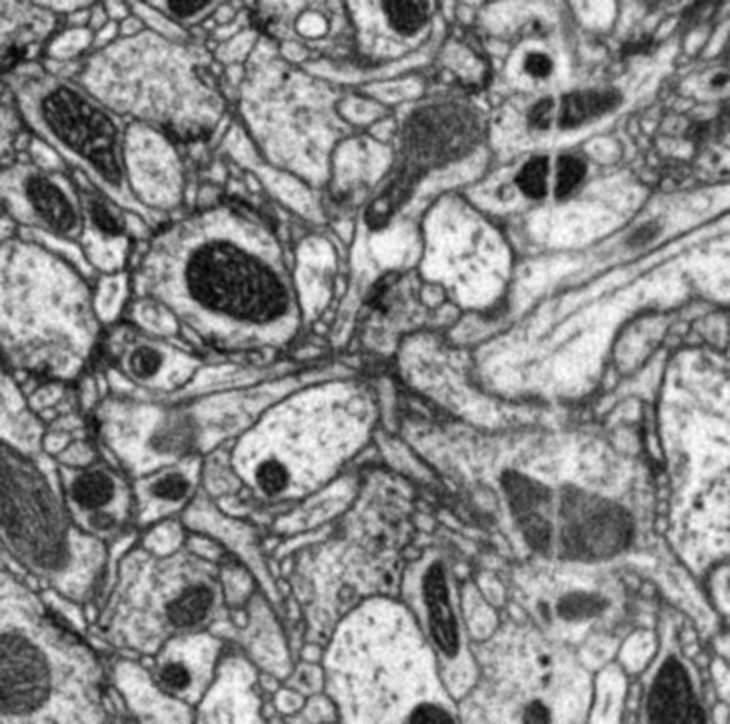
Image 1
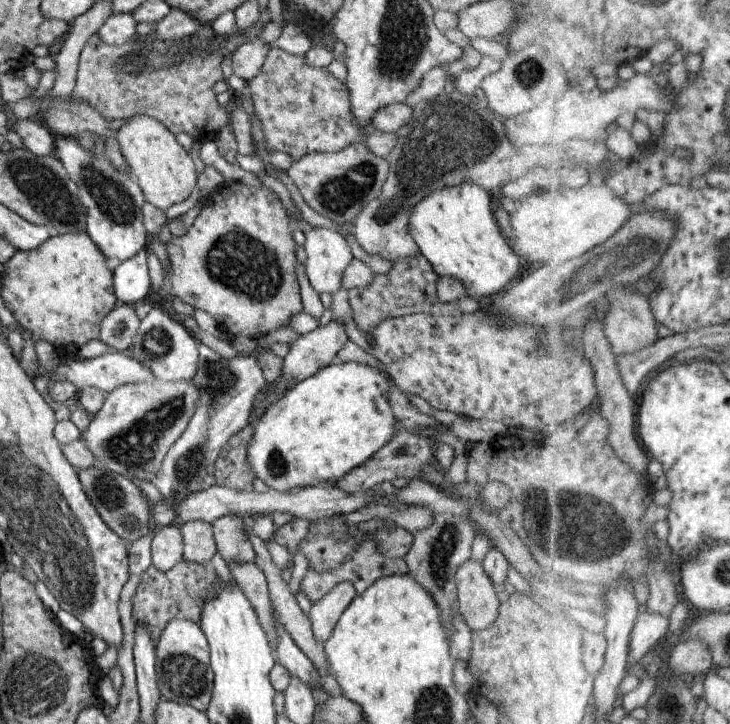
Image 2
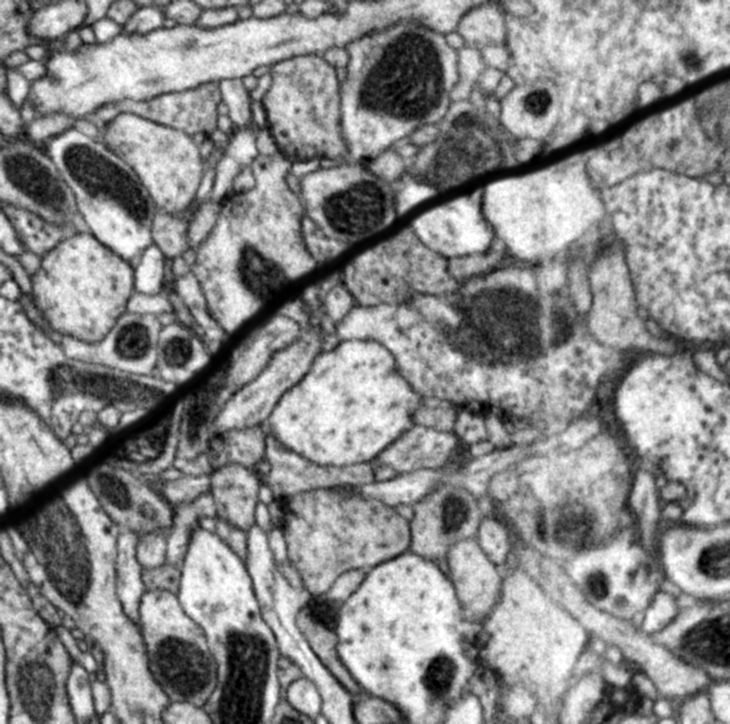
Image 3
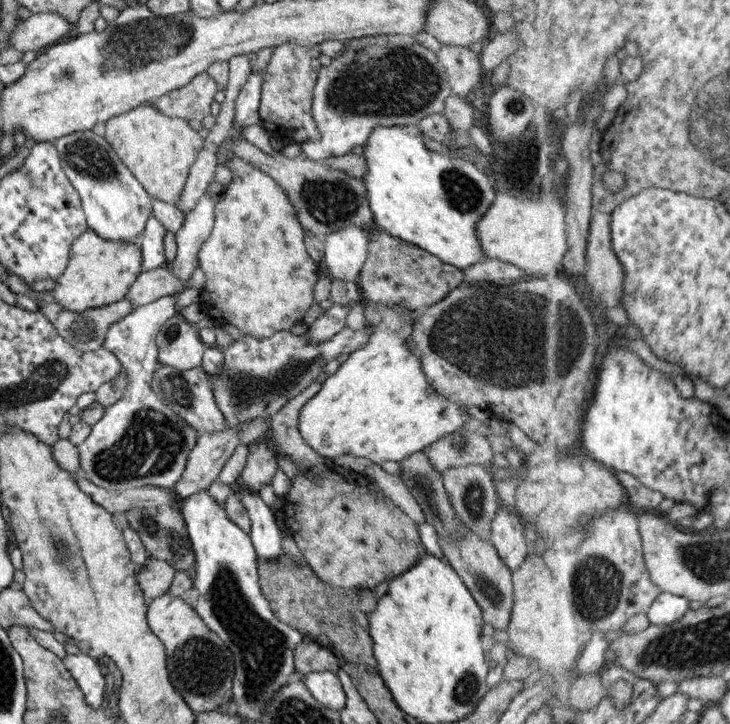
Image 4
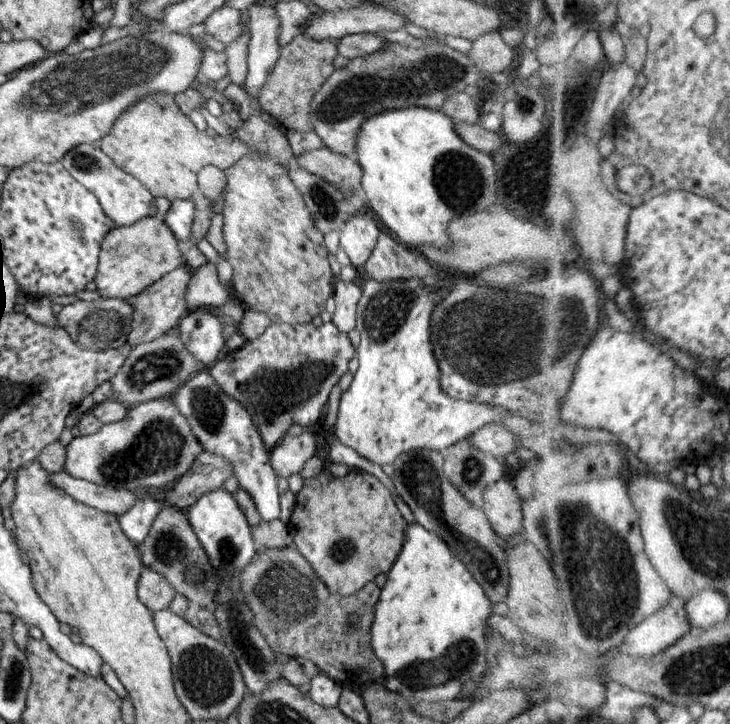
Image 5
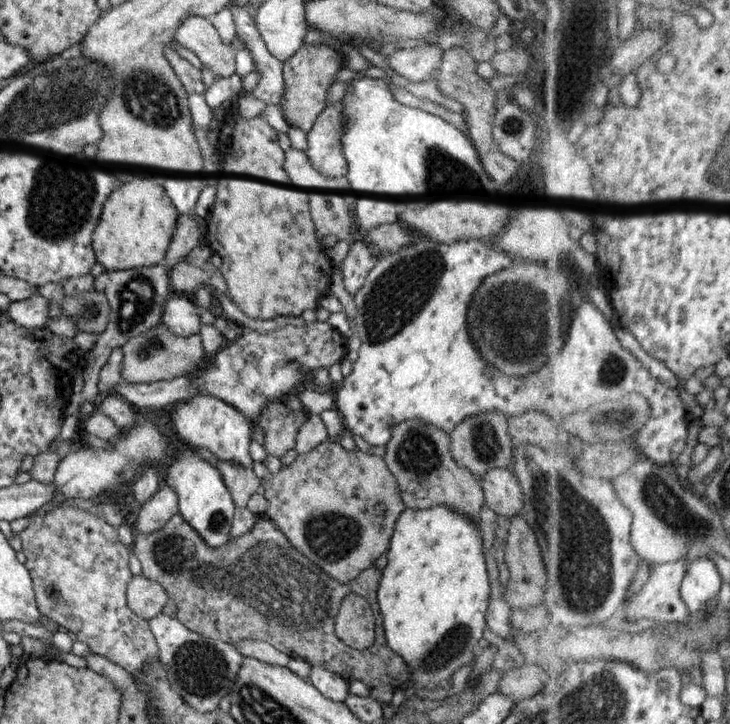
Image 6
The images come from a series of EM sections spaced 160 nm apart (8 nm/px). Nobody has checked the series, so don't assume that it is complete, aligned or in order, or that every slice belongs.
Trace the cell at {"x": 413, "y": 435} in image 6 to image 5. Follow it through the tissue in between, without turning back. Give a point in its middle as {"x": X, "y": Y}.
{"x": 419, "y": 479}

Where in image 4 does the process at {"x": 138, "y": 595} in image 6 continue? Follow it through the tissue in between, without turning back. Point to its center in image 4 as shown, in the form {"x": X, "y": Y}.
{"x": 155, "y": 577}

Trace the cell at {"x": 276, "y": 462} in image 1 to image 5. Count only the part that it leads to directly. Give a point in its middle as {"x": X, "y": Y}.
{"x": 396, "y": 401}

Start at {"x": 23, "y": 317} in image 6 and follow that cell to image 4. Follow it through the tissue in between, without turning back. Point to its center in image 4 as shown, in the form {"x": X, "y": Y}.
{"x": 85, "y": 330}

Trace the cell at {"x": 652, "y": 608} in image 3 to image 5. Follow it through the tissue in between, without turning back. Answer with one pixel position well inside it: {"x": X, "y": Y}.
{"x": 710, "y": 608}

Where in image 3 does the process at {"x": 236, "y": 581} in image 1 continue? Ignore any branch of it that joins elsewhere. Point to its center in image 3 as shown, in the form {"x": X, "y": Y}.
{"x": 234, "y": 488}

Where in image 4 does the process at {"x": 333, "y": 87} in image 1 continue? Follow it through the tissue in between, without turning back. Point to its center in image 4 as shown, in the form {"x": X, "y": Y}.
{"x": 284, "y": 114}

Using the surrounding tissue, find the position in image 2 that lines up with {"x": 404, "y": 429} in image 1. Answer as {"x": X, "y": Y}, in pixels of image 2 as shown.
{"x": 400, "y": 425}

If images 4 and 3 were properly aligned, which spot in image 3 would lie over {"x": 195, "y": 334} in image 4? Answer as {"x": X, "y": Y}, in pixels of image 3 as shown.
{"x": 206, "y": 348}

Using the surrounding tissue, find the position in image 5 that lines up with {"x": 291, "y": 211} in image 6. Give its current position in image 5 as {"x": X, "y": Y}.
{"x": 296, "y": 217}

